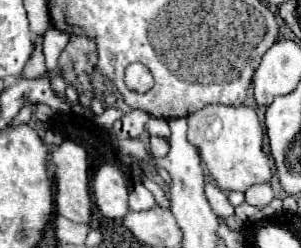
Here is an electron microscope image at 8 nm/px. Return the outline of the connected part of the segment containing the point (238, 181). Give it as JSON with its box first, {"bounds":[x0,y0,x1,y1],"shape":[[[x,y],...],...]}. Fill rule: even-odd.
{"bounds":[187,104,269,192],"shape":[[[209,104],[189,118],[187,140],[199,150],[203,164],[209,174],[215,178],[221,190],[239,190],[245,192],[253,184],[269,182],[269,158],[263,152],[263,130],[257,118],[257,112],[251,106],[225,106]]]}

